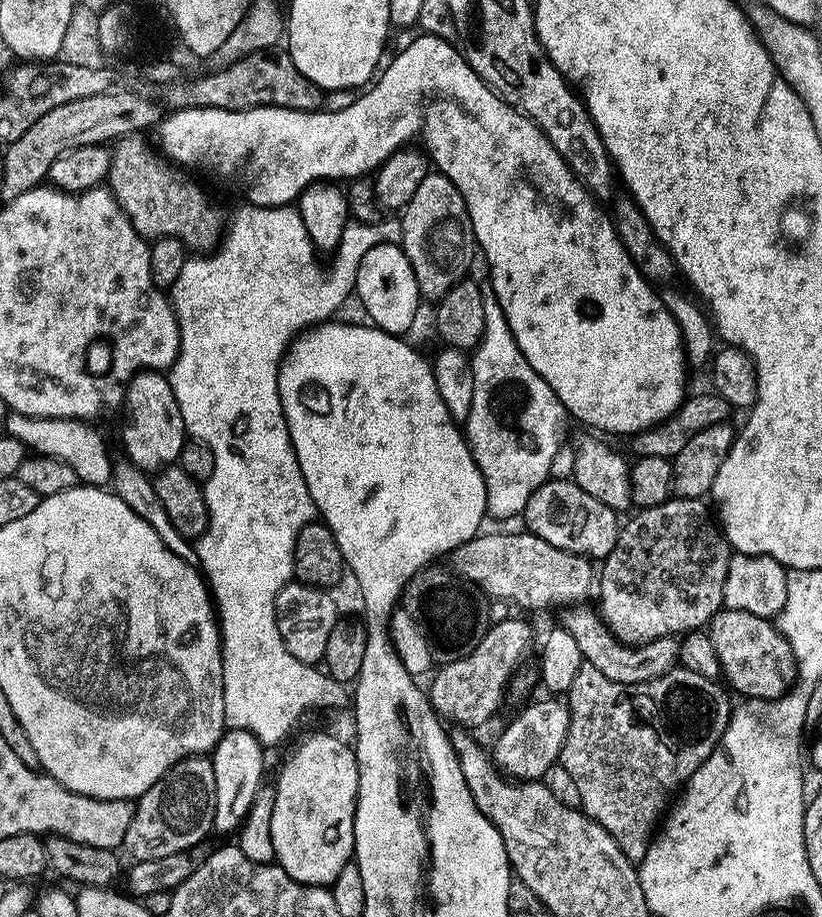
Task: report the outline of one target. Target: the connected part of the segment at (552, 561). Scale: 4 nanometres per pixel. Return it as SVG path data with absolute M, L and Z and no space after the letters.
M527 530L520 532L488 532L478 534L470 542L458 546L450 554L450 562L458 569L462 579L468 579L472 586L480 589L485 597L497 596L500 600L513 600L524 608L560 608L576 606L588 591L594 588L593 561L587 556L579 556L566 550L558 550L550 546L550 542L542 542L542 538L533 536Z

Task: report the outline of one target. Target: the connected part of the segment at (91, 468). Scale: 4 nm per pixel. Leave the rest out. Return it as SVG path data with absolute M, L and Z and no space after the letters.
M9 411L2 423L3 431L22 442L29 453L58 458L58 462L66 462L66 466L73 468L81 485L102 488L112 483L114 460L108 457L103 438L92 427L91 423L83 420L47 420L14 411Z

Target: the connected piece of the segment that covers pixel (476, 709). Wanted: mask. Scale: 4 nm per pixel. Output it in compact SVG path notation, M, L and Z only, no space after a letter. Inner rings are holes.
M500 620L497 624L495 621L470 654L443 665L431 677L432 688L427 689L427 694L437 716L453 720L456 726L486 723L499 710L500 703L505 703L508 684L521 667L520 659L527 654L531 640L532 628L526 621Z

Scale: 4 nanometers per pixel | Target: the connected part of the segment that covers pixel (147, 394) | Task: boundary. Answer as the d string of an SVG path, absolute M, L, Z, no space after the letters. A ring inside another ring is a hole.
M163 371L139 372L124 389L124 453L135 468L155 474L161 468L175 465L186 443L182 410L174 398L171 379Z

